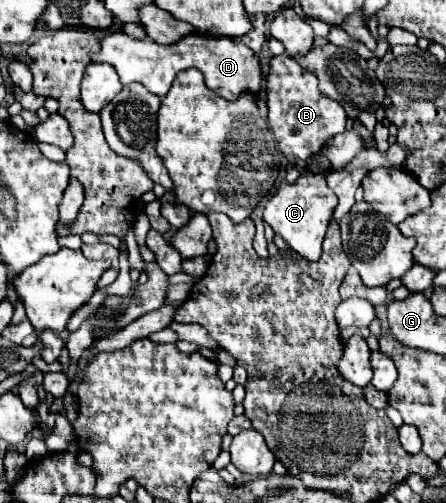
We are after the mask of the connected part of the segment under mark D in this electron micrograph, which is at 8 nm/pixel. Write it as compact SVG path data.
M112 31L100 39L100 51L92 55L92 61L110 63L120 75L122 85L132 81L142 83L148 91L158 97L164 97L178 71L196 67L202 71L206 85L220 97L234 101L242 91L260 91L260 63L258 55L252 53L246 45L230 37L212 37L212 35L186 35L176 43L160 45L150 37L132 37L124 31Z

